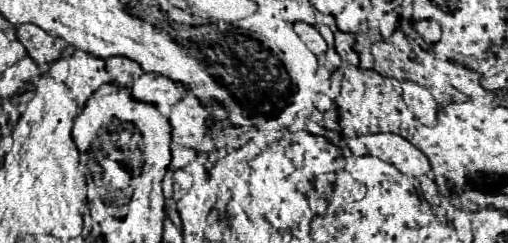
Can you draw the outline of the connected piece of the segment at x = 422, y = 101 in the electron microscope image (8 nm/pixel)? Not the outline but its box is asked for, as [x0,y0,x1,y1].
[402,82,438,120]

